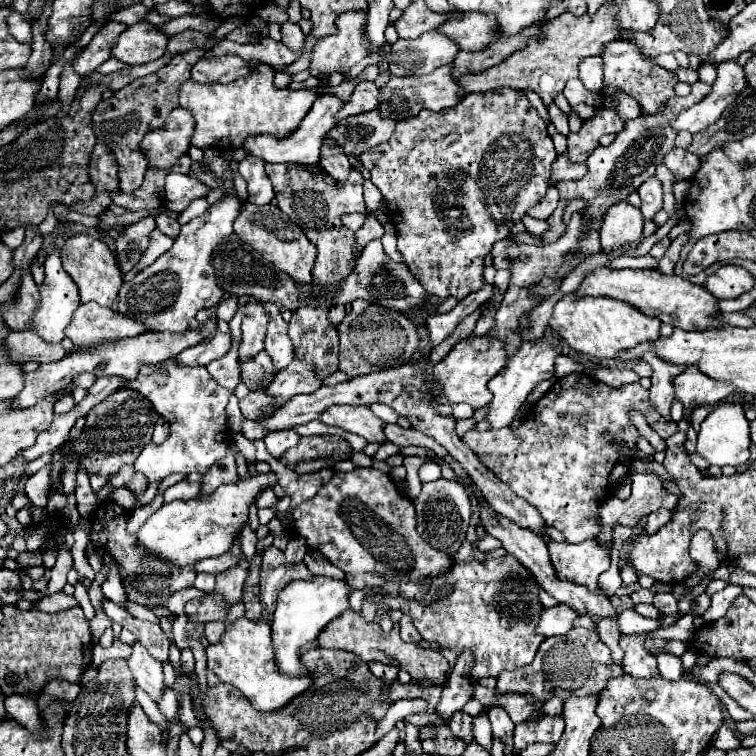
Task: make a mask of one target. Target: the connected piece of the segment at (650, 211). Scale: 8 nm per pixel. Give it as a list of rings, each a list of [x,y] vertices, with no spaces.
[[[653,176],[639,188],[641,196],[641,214],[645,220],[653,220],[653,216],[663,208],[663,190],[661,182]]]

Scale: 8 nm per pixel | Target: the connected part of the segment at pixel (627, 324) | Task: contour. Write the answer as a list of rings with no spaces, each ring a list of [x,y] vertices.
[[[575,292],[563,296],[553,310],[551,322],[549,326],[579,354],[589,354],[595,360],[615,360],[619,358],[621,352],[635,348],[637,344],[645,342],[645,340],[657,340],[659,338],[659,318],[651,318],[645,316],[641,312],[635,312],[633,306],[627,306],[623,302],[615,302],[613,298],[577,298]]]

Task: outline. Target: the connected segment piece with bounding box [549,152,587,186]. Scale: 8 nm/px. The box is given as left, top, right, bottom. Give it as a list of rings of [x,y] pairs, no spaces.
[[[563,152],[563,154],[557,154],[557,158],[551,166],[549,184],[555,186],[557,182],[563,182],[563,180],[581,180],[585,174],[587,174],[587,166],[585,164],[573,164],[567,158],[567,152]]]

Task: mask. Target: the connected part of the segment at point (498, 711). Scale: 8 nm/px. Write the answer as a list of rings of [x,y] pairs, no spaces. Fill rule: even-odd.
[[[495,708],[491,710],[489,714],[489,720],[491,720],[491,726],[493,726],[493,738],[501,740],[503,746],[505,746],[505,754],[511,754],[513,752],[513,722],[509,718],[509,714],[505,712],[505,708]]]

